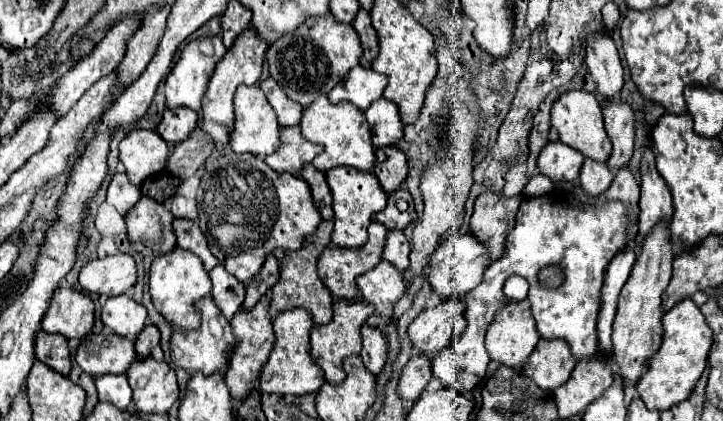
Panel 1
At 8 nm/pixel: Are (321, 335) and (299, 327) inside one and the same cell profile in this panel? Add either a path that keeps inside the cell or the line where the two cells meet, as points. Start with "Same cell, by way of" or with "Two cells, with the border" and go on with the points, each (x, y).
Two cells, with the border (315, 323), (310, 332), (311, 355), (320, 365), (320, 368), (322, 368), (326, 380)

